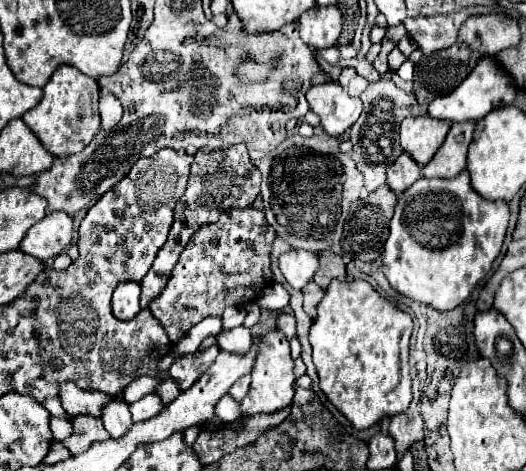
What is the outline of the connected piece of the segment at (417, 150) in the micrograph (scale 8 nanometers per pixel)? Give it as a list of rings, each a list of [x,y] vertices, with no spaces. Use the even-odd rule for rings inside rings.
[[[427,115],[407,117],[401,123],[401,147],[409,153],[419,167],[427,165],[431,157],[437,153],[451,123],[443,123],[441,119],[433,119]]]

